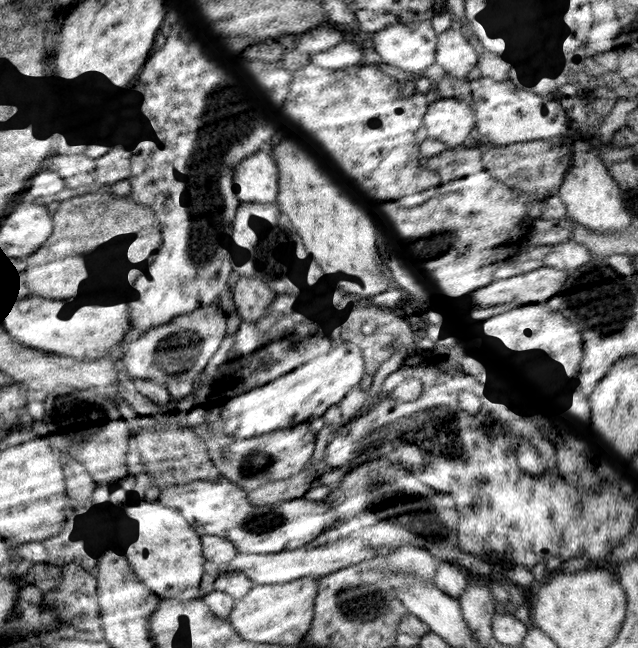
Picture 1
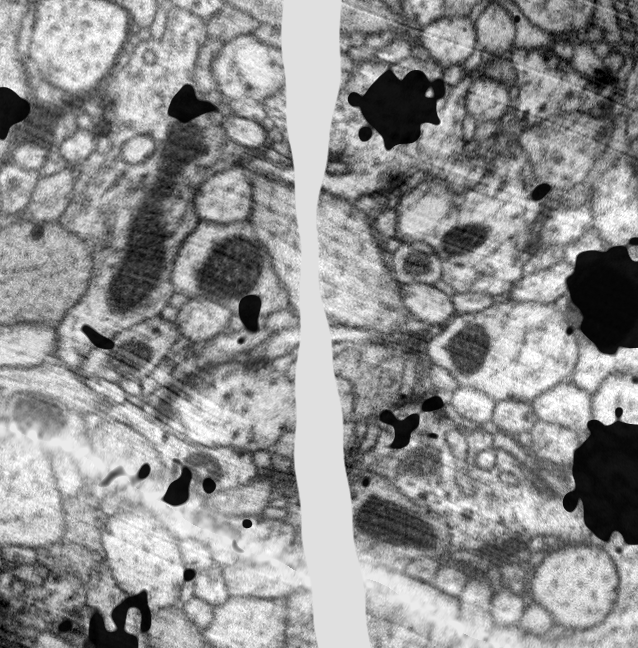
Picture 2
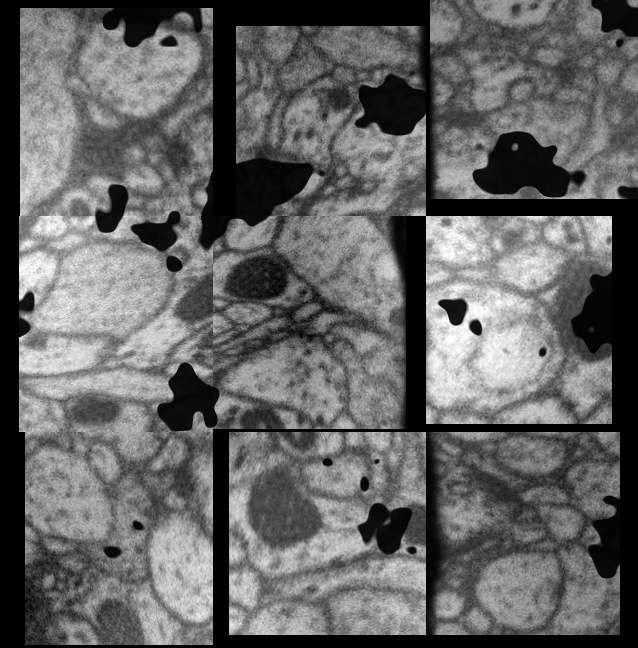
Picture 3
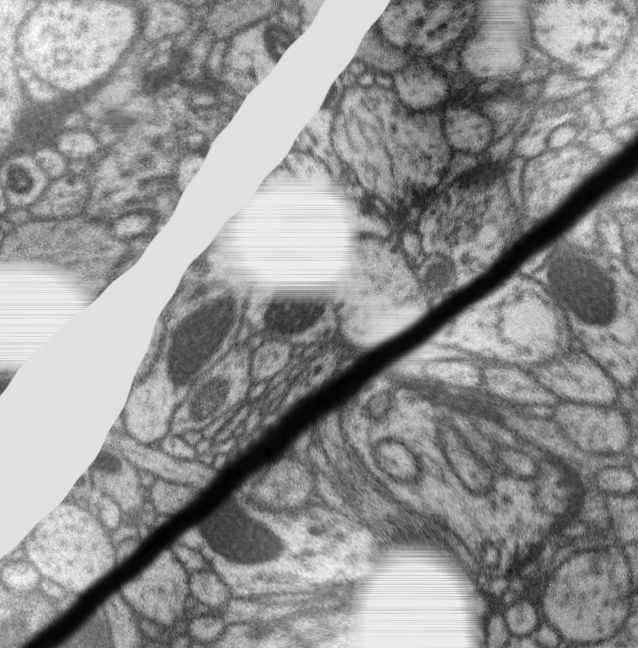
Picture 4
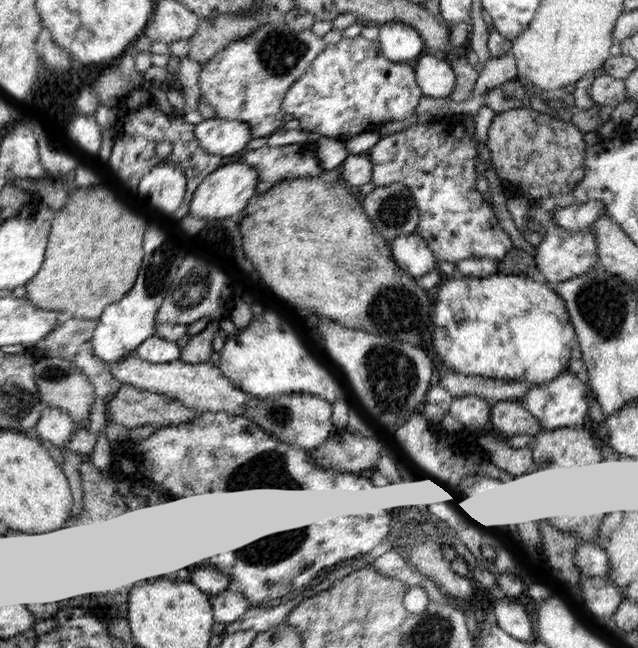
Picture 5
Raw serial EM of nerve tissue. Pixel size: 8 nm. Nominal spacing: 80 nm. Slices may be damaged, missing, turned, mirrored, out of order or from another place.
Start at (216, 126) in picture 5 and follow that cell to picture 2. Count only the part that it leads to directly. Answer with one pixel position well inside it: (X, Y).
(244, 131)

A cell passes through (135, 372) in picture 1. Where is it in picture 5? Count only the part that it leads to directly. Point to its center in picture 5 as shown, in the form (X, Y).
(199, 286)

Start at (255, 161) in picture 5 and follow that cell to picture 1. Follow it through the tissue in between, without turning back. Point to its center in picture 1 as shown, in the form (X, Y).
(342, 140)

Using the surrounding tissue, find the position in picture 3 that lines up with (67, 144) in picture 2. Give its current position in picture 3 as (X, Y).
(136, 179)

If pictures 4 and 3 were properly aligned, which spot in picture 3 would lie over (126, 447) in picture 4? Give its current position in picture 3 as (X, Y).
(119, 384)

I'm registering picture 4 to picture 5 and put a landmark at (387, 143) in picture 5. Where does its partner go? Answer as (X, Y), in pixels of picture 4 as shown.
(427, 210)

